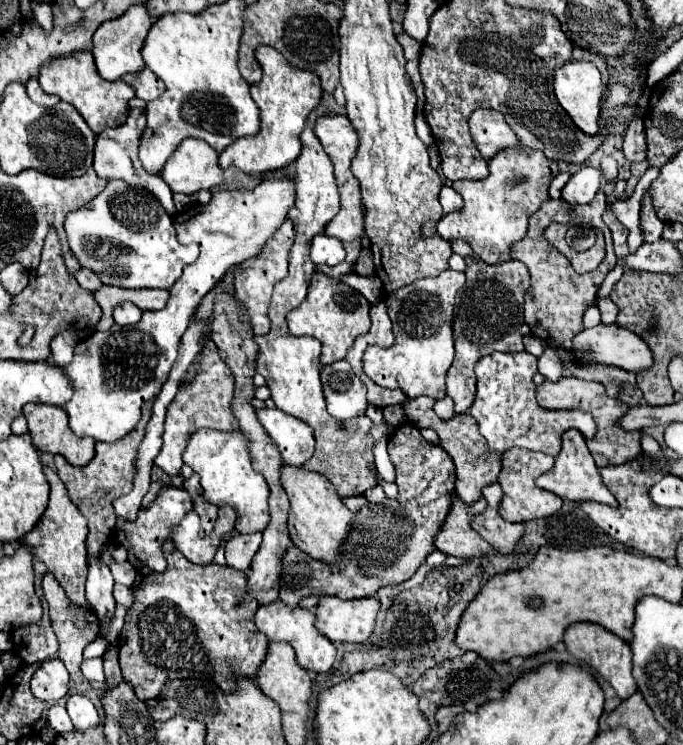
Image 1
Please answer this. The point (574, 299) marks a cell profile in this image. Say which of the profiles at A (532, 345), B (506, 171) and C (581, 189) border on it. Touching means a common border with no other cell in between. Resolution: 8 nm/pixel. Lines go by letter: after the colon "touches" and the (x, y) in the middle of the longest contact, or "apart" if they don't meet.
A: touches (536, 336)
B: touches (526, 229)
C: touches (578, 206)

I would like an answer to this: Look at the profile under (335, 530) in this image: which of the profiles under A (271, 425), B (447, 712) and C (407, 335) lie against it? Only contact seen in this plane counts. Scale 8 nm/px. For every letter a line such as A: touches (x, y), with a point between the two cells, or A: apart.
A: touches (292, 465)
B: apart
C: apart

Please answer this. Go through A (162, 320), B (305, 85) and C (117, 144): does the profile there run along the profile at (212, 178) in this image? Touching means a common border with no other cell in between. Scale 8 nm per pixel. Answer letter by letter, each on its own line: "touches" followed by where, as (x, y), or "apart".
A: touches (240, 188)
B: touches (237, 168)
C: touches (166, 183)

